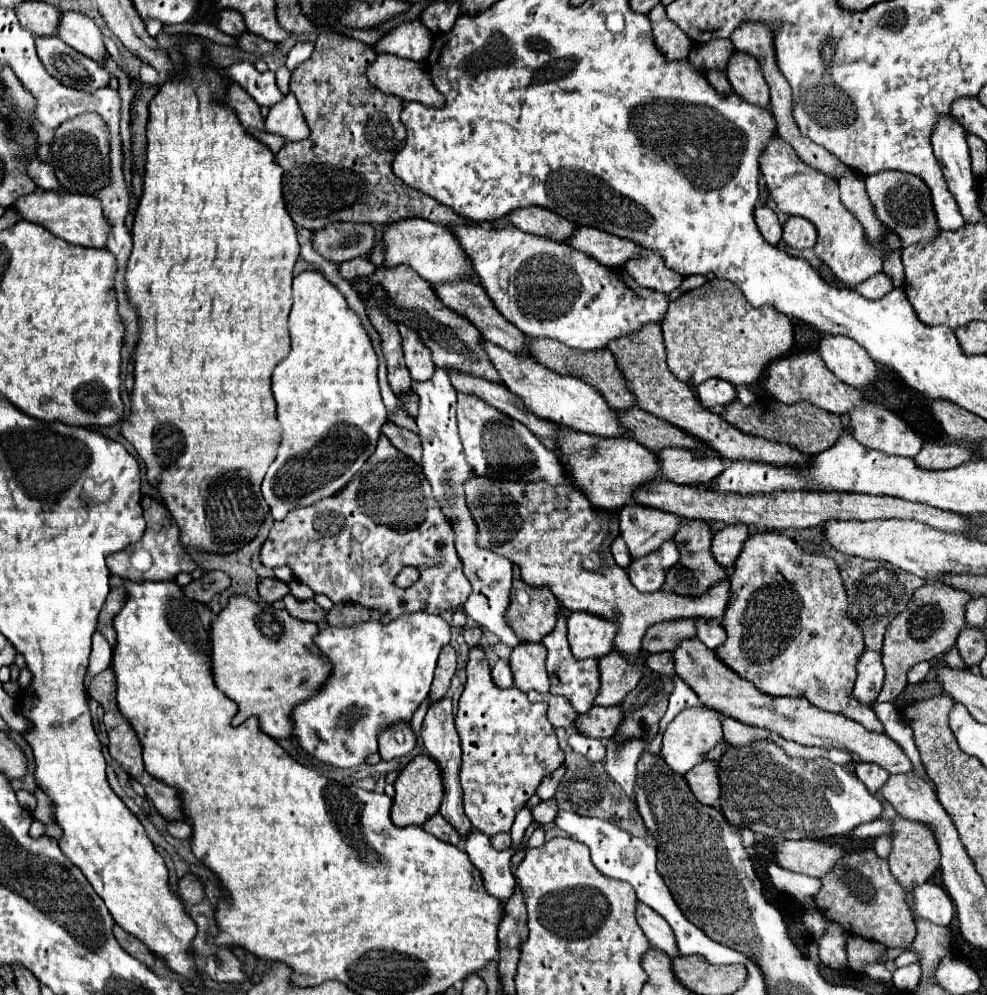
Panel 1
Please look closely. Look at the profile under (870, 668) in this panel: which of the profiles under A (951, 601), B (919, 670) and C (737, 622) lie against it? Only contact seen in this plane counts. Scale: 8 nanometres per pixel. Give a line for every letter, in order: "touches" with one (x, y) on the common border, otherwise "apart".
A: touches (884, 676)
B: apart
C: touches (854, 683)

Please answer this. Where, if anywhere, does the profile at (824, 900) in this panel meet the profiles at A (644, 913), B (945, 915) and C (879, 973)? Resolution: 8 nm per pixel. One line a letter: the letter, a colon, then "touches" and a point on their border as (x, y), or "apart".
A: apart
B: touches (912, 914)
C: apart

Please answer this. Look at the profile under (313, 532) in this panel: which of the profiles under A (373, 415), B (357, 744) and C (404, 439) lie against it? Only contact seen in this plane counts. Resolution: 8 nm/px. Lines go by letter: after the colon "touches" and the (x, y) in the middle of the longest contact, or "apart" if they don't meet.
A: touches (338, 491)
B: touches (409, 614)
C: touches (399, 450)

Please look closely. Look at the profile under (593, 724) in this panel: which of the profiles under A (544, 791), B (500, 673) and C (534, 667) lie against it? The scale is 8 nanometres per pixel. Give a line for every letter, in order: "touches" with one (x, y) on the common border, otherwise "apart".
A: apart
B: apart
C: apart

